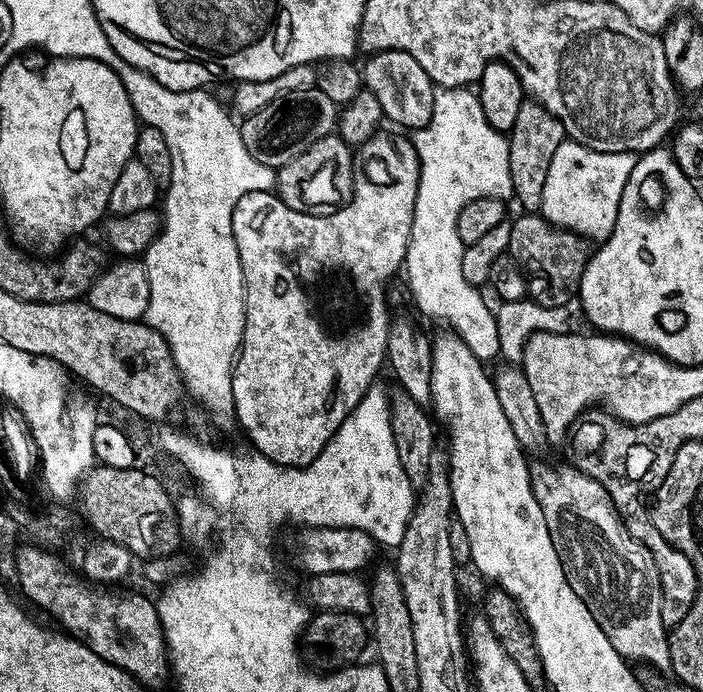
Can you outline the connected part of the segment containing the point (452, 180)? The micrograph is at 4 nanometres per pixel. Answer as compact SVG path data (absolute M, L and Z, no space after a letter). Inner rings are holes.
M440 88L434 98L434 114L424 128L415 129L411 137L416 157L420 163L418 178L418 198L414 202L414 222L410 230L408 253L402 268L408 271L408 288L416 299L416 304L428 316L441 320L444 326L455 332L470 346L470 350L482 362L500 356L496 313L480 297L481 289L466 282L462 274L462 254L466 245L458 238L458 214L472 200L478 198L498 198L507 201L512 196L512 175L510 174L510 154L508 137L490 126L483 114L480 97L468 88Z

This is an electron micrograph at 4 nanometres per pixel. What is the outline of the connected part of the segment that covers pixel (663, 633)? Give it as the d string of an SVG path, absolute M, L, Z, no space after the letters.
M552 464L531 465L532 489L538 506L542 506L542 518L546 518L546 530L550 530L550 542L558 550L562 570L578 598L586 602L590 614L602 626L606 638L618 650L618 654L629 662L641 660L644 666L656 670L668 670L672 667L668 649L669 633L662 622L662 590L658 566L644 540L636 540L626 530L624 521L616 512L610 494L594 478L585 472L579 472L574 466L556 469Z

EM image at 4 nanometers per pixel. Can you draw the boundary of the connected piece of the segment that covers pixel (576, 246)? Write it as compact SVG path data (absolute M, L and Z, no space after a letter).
M520 214L517 220L511 221L510 246L507 255L511 256L520 265L520 271L524 273L527 282L527 295L536 303L547 308L562 308L569 302L568 299L575 297L580 291L580 279L584 268L588 264L589 253L584 252L585 241L574 232L565 232L562 228L553 228L550 221L540 214Z

